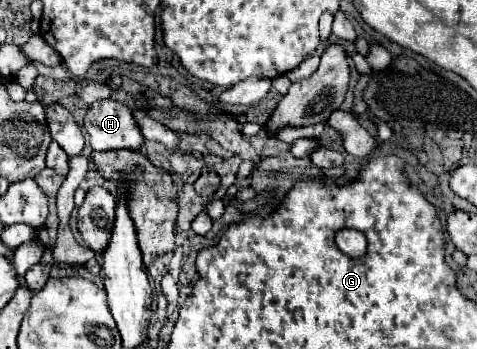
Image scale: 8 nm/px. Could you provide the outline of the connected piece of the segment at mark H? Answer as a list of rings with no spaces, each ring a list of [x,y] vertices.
[[[113,99],[95,101],[89,107],[85,115],[85,131],[91,137],[93,151],[139,151],[143,143],[143,135],[133,113],[123,103]]]

